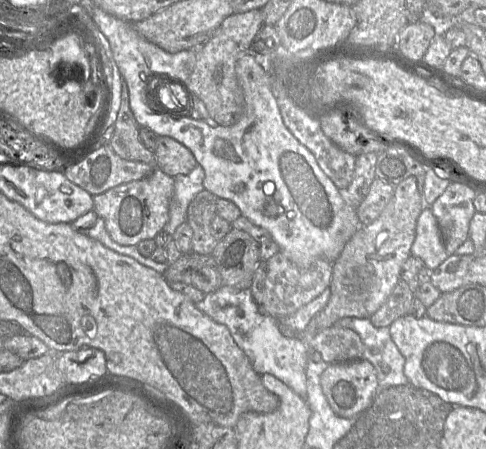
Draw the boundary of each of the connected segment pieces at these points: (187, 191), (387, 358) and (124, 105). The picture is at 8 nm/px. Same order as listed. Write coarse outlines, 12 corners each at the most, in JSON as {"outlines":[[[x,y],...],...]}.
{"outlines":[[[199,164],[174,177],[169,220],[173,235],[187,222],[188,206],[204,190],[205,171]],[[346,317],[335,326],[355,331],[363,359],[376,369],[377,393],[409,383],[405,358],[389,327]],[[121,80],[120,109],[109,145],[125,160],[155,164],[139,139],[128,86]]]}

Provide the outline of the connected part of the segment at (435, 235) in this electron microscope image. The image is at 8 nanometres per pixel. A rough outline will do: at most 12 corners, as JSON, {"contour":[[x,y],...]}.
{"contour":[[431,208],[418,217],[411,254],[429,271],[449,257]]}

